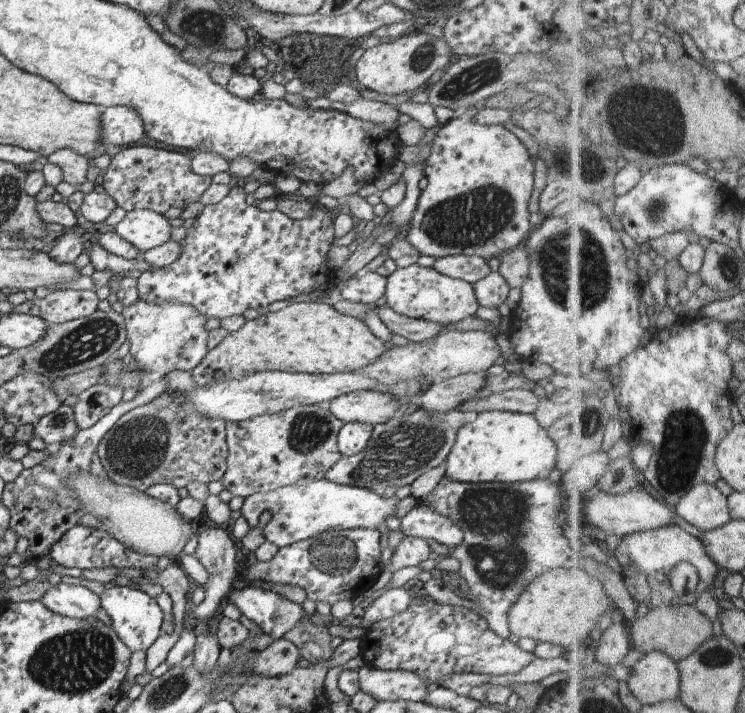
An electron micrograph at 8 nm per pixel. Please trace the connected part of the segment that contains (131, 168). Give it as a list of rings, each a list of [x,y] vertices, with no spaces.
[[[148,144],[146,146],[126,145],[111,157],[111,164],[100,177],[105,192],[127,213],[136,209],[152,209],[154,212],[163,214],[171,206],[185,209],[192,202],[199,200],[200,195],[212,184],[211,176],[202,176],[192,170],[191,160],[190,156],[184,152],[166,150],[166,148],[157,148]]]

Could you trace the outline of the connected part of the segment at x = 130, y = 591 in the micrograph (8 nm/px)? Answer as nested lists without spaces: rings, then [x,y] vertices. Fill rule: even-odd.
[[[115,586],[105,588],[100,594],[101,607],[106,610],[112,620],[113,629],[118,638],[132,651],[146,650],[154,644],[154,640],[160,636],[160,626],[162,626],[162,610],[156,599],[150,597],[147,589],[137,590],[126,586]]]

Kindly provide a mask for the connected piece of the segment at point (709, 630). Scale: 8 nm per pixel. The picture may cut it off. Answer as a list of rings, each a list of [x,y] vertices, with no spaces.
[[[668,605],[667,607],[654,607],[645,617],[640,617],[633,623],[633,644],[634,648],[643,654],[654,651],[661,651],[681,661],[692,656],[702,644],[714,637],[716,626],[714,622],[700,612],[696,605]]]

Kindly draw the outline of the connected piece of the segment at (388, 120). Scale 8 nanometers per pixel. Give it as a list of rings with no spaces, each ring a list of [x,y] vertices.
[[[357,98],[347,105],[346,113],[354,118],[376,123],[382,128],[392,128],[396,130],[400,125],[398,118],[400,112],[394,104],[388,104],[380,100],[370,100],[368,98]]]

